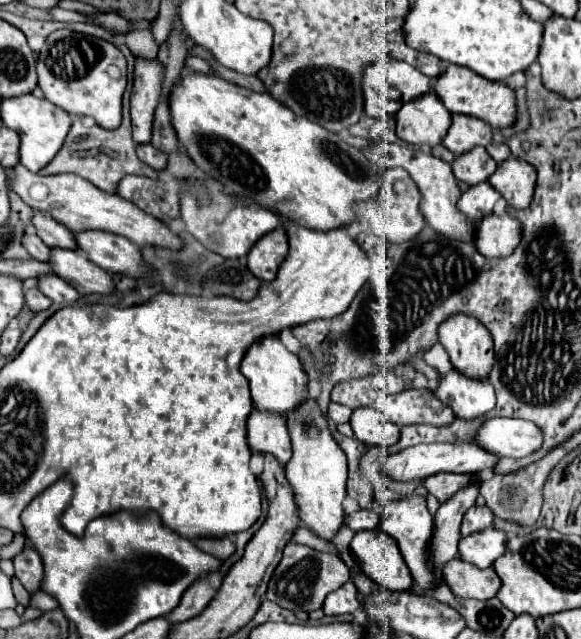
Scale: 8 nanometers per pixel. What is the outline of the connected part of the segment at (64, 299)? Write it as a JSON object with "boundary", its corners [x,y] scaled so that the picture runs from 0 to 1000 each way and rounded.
{"boundary":[[[67,430],[64,433],[64,452],[84,465],[91,474],[102,474],[102,477],[122,477],[129,468],[136,468],[136,459],[119,446],[112,443],[105,433],[98,430]]]}

